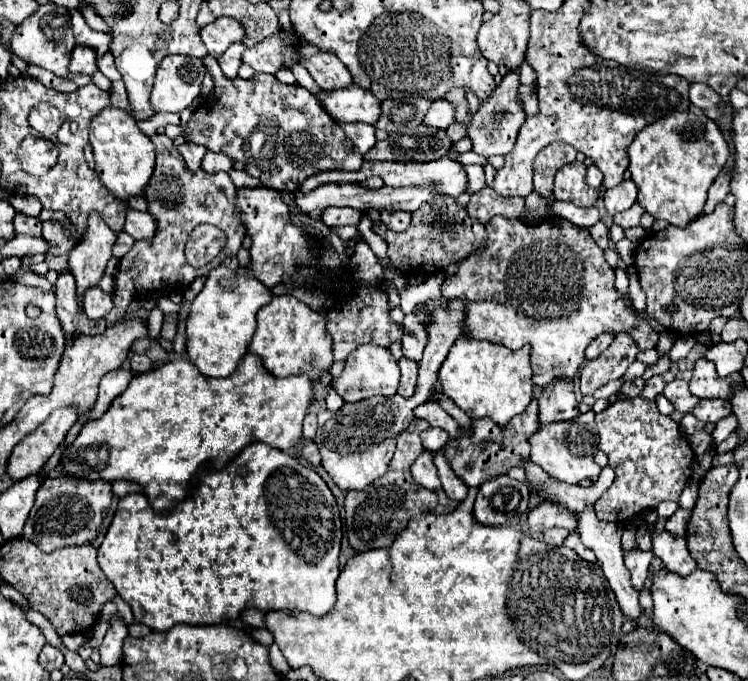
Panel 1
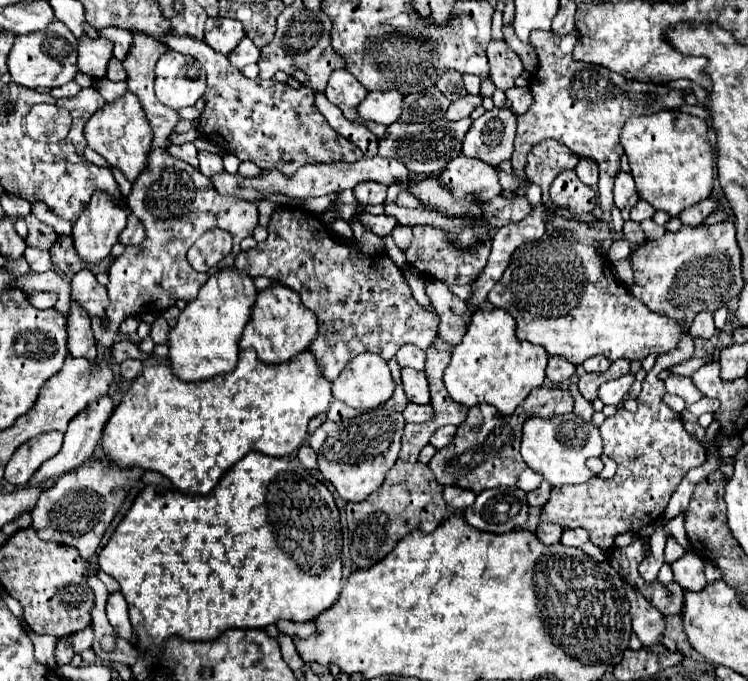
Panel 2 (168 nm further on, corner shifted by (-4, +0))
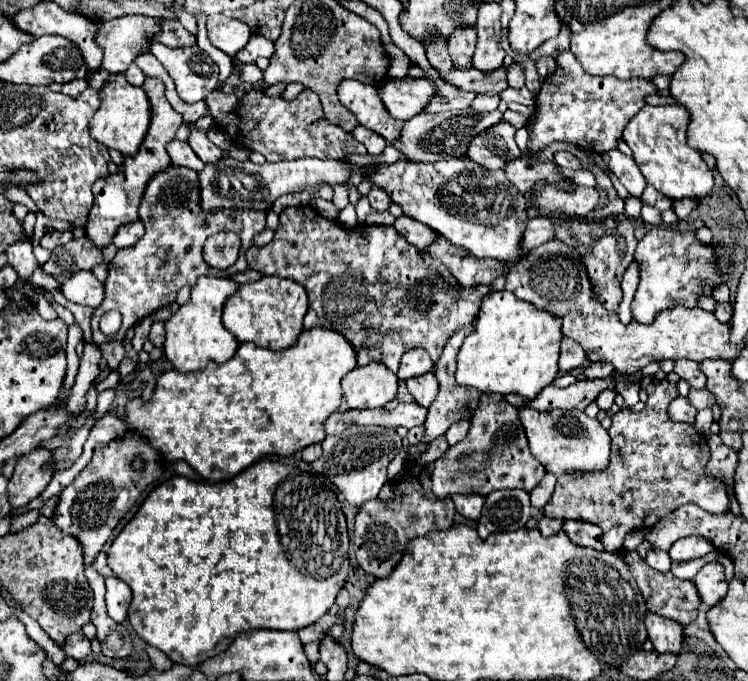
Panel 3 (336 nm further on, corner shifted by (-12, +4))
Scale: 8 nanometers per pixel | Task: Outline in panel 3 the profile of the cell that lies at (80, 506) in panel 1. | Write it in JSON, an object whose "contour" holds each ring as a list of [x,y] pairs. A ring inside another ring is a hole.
{"contour":[[[126,432],[126,438],[116,438],[108,444],[96,446],[94,448],[94,456],[90,460],[90,464],[76,476],[76,480],[66,486],[60,494],[60,502],[56,508],[56,516],[54,516],[54,524],[74,536],[82,548],[84,548],[84,568],[86,568],[86,578],[90,588],[94,590],[94,608],[92,608],[92,624],[98,628],[98,640],[104,644],[108,632],[116,630],[122,636],[126,634],[124,628],[120,624],[116,624],[108,614],[106,614],[106,606],[104,606],[104,576],[98,574],[92,566],[94,556],[104,548],[104,544],[108,542],[112,530],[116,528],[116,524],[120,522],[120,518],[130,510],[130,496],[140,496],[146,486],[150,486],[152,482],[156,482],[162,472],[160,472],[160,464],[162,464],[162,472],[164,472],[164,458],[162,454],[148,446],[148,440],[142,438],[136,432]],[[134,456],[142,456],[146,462],[144,472],[134,472],[132,470],[132,458]],[[132,478],[134,478],[134,494],[132,494]]]}

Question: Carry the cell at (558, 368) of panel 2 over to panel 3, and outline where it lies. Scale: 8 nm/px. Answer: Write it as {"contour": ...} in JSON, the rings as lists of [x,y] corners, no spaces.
{"contour":[[[562,338],[562,346],[560,346],[560,360],[558,360],[558,366],[560,366],[560,374],[572,370],[572,368],[580,368],[586,364],[586,352],[584,348],[574,342],[572,338]]]}

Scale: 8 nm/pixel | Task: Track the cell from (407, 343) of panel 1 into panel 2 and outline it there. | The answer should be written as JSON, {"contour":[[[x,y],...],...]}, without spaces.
{"contour":[[[404,344],[398,354],[396,354],[396,360],[398,364],[404,368],[404,366],[410,366],[410,368],[416,368],[416,370],[424,370],[424,362],[426,362],[426,352],[420,350],[418,346],[412,346],[412,344]]]}

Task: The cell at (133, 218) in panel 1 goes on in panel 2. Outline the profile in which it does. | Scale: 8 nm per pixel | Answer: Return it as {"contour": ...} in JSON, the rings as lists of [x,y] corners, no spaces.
{"contour":[[[130,214],[128,216],[128,226],[120,234],[120,242],[124,246],[128,246],[128,244],[138,244],[140,240],[144,240],[144,224],[134,214]]]}

